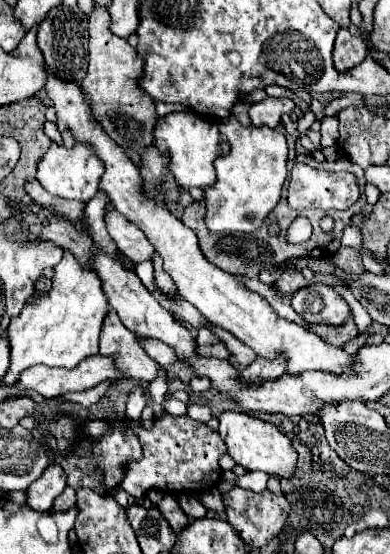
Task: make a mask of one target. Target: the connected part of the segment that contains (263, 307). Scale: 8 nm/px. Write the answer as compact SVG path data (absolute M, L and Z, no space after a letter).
M47 66L45 70L47 70L45 90L55 108L55 114L57 114L55 124L59 132L69 130L77 144L83 142L93 146L95 156L101 158L101 162L105 164L105 172L99 180L99 190L103 190L109 196L113 206L127 220L131 220L135 226L139 226L145 232L155 252L163 258L163 268L173 278L177 294L181 298L191 302L209 322L219 324L221 328L233 332L241 342L251 346L261 358L275 360L277 356L285 356L287 360L285 374L301 374L305 370L341 374L343 368L355 364L353 356L345 354L339 346L325 344L317 334L307 332L303 326L277 316L277 312L269 306L269 302L263 296L245 288L245 284L237 276L227 274L221 268L213 266L201 254L195 232L187 228L179 218L175 218L165 204L157 204L155 200L143 196L143 180L141 180L139 168L129 160L125 150L119 148L97 124L91 112L91 104L81 92L81 86L65 82L65 80L57 80L57 76L53 76L53 72L49 72Z

